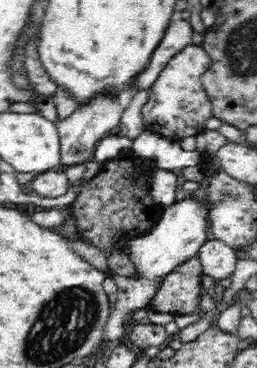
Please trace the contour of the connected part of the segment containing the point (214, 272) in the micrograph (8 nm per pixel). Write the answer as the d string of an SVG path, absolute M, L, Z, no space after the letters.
M207 240L198 253L203 273L216 280L225 279L234 272L239 259L236 249L219 240Z

